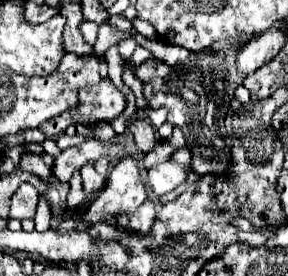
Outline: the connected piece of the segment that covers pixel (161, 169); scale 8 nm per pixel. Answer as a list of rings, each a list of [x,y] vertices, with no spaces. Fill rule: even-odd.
[[[163,162],[147,170],[147,180],[151,184],[151,190],[157,196],[163,196],[171,190],[175,190],[191,172],[191,166],[177,164],[177,162]]]

